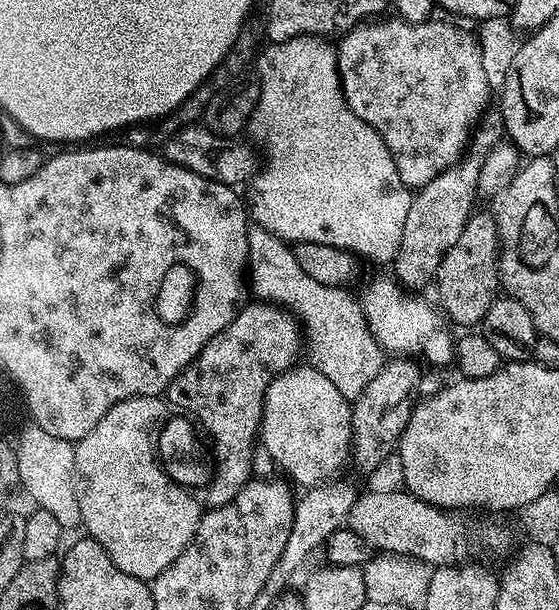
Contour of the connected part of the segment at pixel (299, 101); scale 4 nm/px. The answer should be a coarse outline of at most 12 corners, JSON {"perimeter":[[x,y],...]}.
{"perimeter":[[322,36],[258,53],[250,219],[394,261],[413,192]]}

